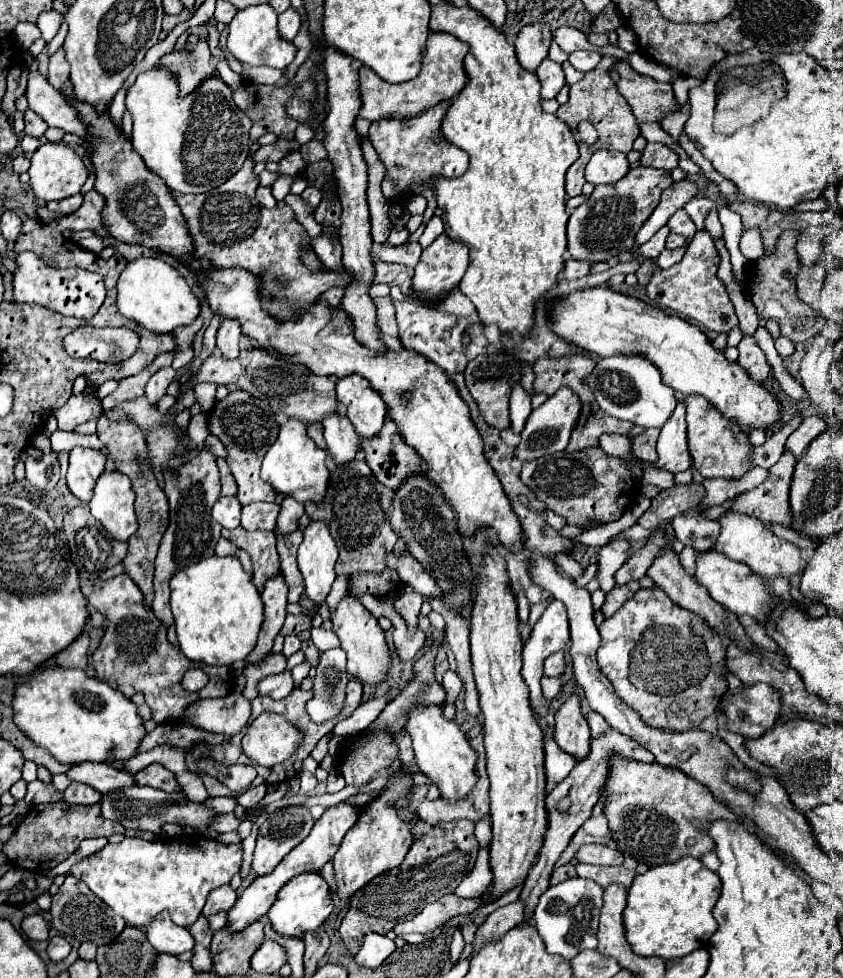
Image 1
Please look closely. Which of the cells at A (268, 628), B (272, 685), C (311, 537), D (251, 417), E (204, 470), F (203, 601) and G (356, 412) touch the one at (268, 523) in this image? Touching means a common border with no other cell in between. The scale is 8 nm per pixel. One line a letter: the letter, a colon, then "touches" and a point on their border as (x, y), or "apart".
A: apart
B: apart
C: apart
D: touches (258, 501)
E: apart
F: apart
G: apart

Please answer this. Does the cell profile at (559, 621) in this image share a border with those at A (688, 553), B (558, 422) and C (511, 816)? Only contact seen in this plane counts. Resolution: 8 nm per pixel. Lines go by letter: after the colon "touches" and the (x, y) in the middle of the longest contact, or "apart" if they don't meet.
A: apart
B: apart
C: touches (526, 684)

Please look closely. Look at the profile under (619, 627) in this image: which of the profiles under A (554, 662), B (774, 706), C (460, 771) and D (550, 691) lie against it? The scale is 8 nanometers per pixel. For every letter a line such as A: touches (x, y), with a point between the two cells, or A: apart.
A: apart
B: touches (722, 699)
C: apart
D: apart

